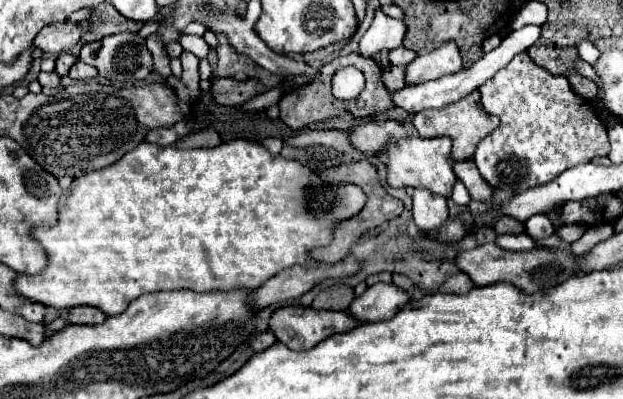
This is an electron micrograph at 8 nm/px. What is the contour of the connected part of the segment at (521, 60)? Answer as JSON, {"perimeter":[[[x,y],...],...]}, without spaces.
{"perimeter":[[[527,52],[517,54],[481,88],[481,104],[489,114],[501,118],[495,132],[483,138],[475,150],[473,162],[481,176],[509,194],[547,184],[561,172],[591,162],[595,156],[607,156],[607,128],[591,110],[591,104],[577,96],[565,76],[553,76],[533,64]]]}

